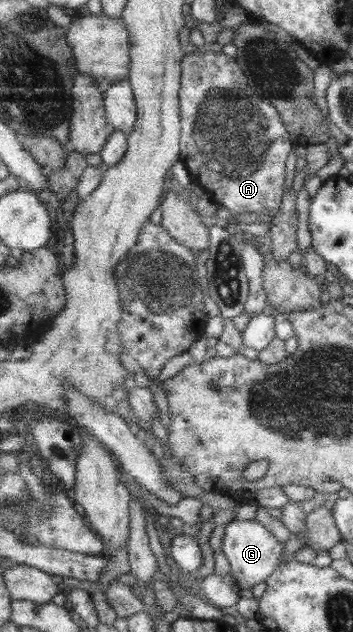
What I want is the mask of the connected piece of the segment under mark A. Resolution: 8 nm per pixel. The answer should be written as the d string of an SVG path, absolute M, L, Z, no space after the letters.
M190 49L184 58L183 62L183 85L179 93L181 100L181 162L188 170L192 181L199 186L206 187L206 191L212 195L212 201L214 203L221 204L222 207L226 207L233 214L271 214L273 217L275 213L281 210L283 205L284 196L284 180L286 180L286 160L292 152L292 148L295 145L294 138L291 136L289 126L283 121L281 113L266 100L262 100L260 96L256 96L256 90L248 83L247 75L244 74L243 68L239 66L235 58L230 58L223 52L214 52L204 49Z

